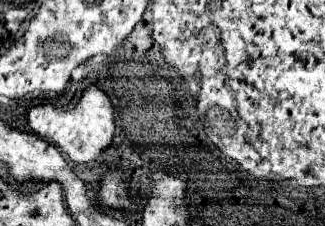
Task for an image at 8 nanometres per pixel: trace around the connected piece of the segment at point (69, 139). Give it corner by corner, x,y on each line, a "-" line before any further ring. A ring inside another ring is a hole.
89,87
77,107
73,109
55,109
51,105
39,105
29,111
31,131
49,141
51,145
63,149
63,153
75,163
91,163
113,143
115,135
115,111
107,95
99,87

